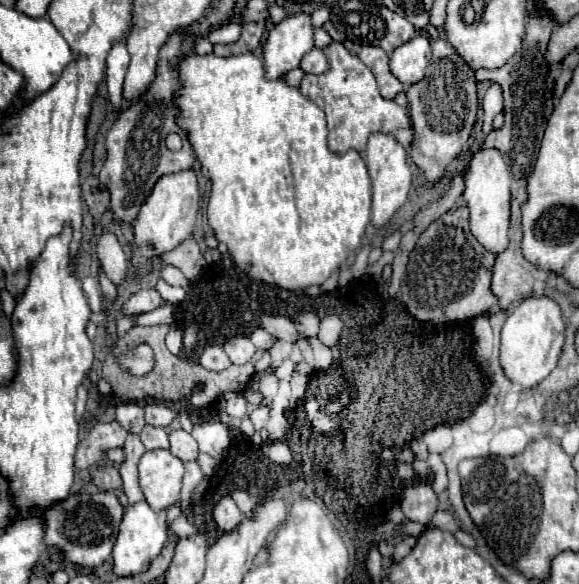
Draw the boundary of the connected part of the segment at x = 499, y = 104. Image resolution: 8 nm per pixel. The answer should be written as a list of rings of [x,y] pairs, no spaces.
[[[491,84],[491,88],[487,90],[485,98],[483,98],[483,134],[489,134],[491,122],[495,118],[495,114],[499,114],[503,110],[503,96],[501,96],[501,88],[497,84]]]

